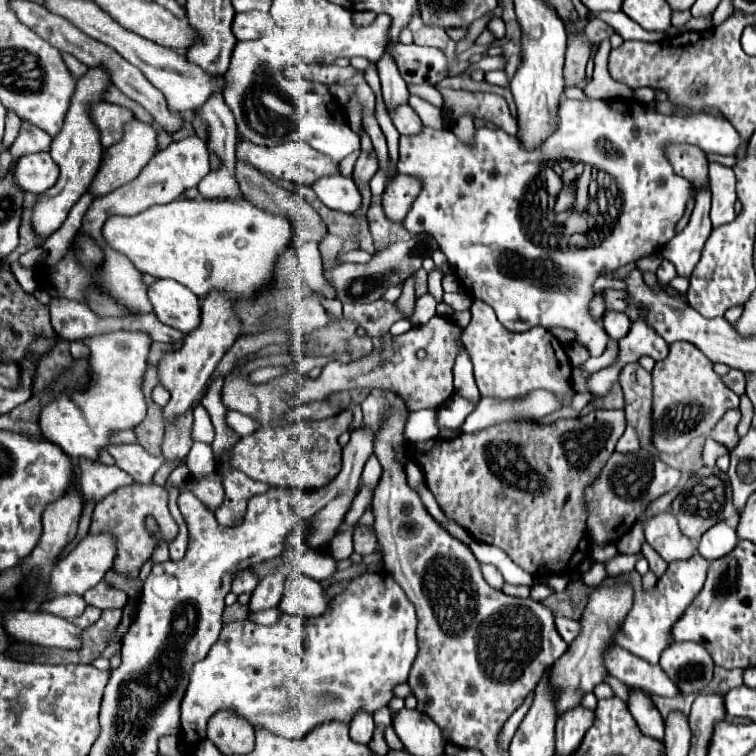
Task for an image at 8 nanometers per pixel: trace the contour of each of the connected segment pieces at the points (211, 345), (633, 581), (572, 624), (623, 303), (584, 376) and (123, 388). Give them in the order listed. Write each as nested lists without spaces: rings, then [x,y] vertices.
[[[212,293],[200,301],[202,301],[202,323],[192,333],[186,335],[180,351],[166,353],[162,363],[158,365],[160,381],[164,387],[168,387],[170,395],[172,395],[170,403],[164,407],[164,421],[170,421],[172,417],[190,409],[190,405],[204,391],[204,385],[210,379],[214,367],[220,363],[222,355],[234,345],[234,341],[240,333],[240,321],[236,319],[236,315],[232,311],[232,307],[234,307],[232,301],[226,301],[220,293]]]
[[[696,553],[688,561],[672,561],[668,565],[666,573],[658,579],[656,587],[650,591],[642,591],[640,575],[636,571],[616,577],[620,581],[622,579],[630,581],[630,585],[634,587],[634,605],[632,605],[632,611],[628,613],[628,617],[624,619],[622,629],[618,631],[616,643],[620,647],[628,649],[630,653],[644,657],[646,661],[652,661],[652,665],[656,665],[660,659],[660,653],[670,645],[672,625],[676,625],[676,621],[684,615],[684,609],[688,609],[688,605],[694,601],[694,597],[704,587],[704,581],[708,575],[708,565],[710,565],[710,561],[704,559],[700,553]]]
[[[556,617],[556,629],[560,633],[560,637],[566,643],[572,643],[576,639],[576,635],[580,633],[580,623],[574,619],[566,619],[566,617]]]
[[[608,289],[604,293],[606,299],[606,309],[616,309],[616,311],[624,311],[628,307],[628,301],[624,297],[624,291],[616,291],[616,289]]]
[[[582,369],[574,371],[574,375],[572,375],[572,385],[576,387],[578,393],[588,393],[588,377],[590,377],[590,373],[586,373],[586,371],[582,371]]]
[[[110,331],[100,333],[94,337],[86,337],[84,345],[88,347],[88,365],[90,365],[90,383],[82,391],[68,389],[62,392],[54,401],[50,401],[40,411],[40,433],[46,441],[58,445],[68,457],[72,459],[90,459],[98,461],[98,453],[110,445],[110,433],[112,431],[124,431],[134,429],[140,425],[146,417],[146,401],[142,393],[142,381],[148,365],[148,353],[152,339],[144,331]]]

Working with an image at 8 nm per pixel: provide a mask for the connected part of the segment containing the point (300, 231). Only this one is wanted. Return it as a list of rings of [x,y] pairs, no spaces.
[[[236,161],[236,181],[240,185],[240,191],[260,209],[266,209],[266,211],[272,211],[276,215],[288,215],[296,227],[296,243],[304,243],[304,241],[312,241],[312,243],[320,243],[326,233],[328,233],[328,227],[326,223],[322,221],[322,217],[304,201],[304,197],[300,197],[298,193],[292,193],[292,191],[286,191],[282,187],[278,187],[276,183],[272,183],[264,173],[260,173],[256,167],[252,165],[246,165],[244,161]]]

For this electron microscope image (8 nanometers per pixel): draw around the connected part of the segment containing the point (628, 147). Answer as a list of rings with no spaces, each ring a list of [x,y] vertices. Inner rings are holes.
[[[564,99],[564,101],[560,103],[560,109],[558,109],[558,119],[560,119],[560,127],[542,143],[540,149],[534,149],[534,151],[526,151],[526,149],[520,145],[520,141],[518,141],[516,137],[504,133],[502,129],[490,129],[490,127],[478,129],[478,131],[476,131],[474,145],[470,145],[470,147],[464,145],[464,143],[460,143],[460,141],[454,137],[454,133],[450,133],[450,129],[434,131],[434,129],[430,129],[430,127],[424,127],[424,131],[422,131],[420,135],[414,135],[414,137],[400,135],[400,143],[398,143],[398,153],[400,153],[400,157],[398,157],[398,173],[406,173],[406,175],[414,175],[414,177],[422,179],[422,191],[420,191],[420,195],[416,197],[416,201],[414,201],[412,209],[408,211],[406,219],[402,221],[402,225],[404,225],[410,233],[422,233],[422,231],[430,233],[430,235],[438,241],[438,245],[442,247],[444,255],[448,257],[448,263],[456,269],[460,281],[465,285],[464,288],[466,292],[472,297],[480,299],[480,301],[484,301],[484,303],[488,303],[488,305],[492,305],[494,311],[498,313],[498,319],[504,323],[504,327],[508,327],[510,331],[528,331],[528,329],[532,329],[532,327],[536,327],[536,325],[546,327],[546,329],[564,327],[564,329],[574,331],[574,335],[576,335],[574,339],[576,339],[580,345],[584,345],[584,347],[588,349],[590,357],[598,357],[598,355],[602,355],[604,349],[606,349],[608,333],[604,331],[602,323],[596,321],[596,319],[590,315],[590,307],[588,307],[588,305],[590,305],[590,301],[592,301],[592,297],[594,297],[594,281],[596,281],[606,269],[612,271],[612,269],[618,269],[618,267],[628,265],[628,263],[632,263],[632,261],[638,261],[638,259],[644,257],[644,255],[652,255],[652,253],[660,251],[660,249],[674,237],[674,227],[676,227],[678,219],[684,215],[684,209],[686,209],[686,203],[688,203],[688,197],[690,197],[690,181],[674,173],[672,165],[670,165],[668,159],[664,157],[664,145],[670,143],[670,141],[678,141],[678,143],[698,145],[704,153],[710,153],[710,151],[712,151],[712,153],[732,153],[732,155],[734,155],[734,153],[740,149],[740,145],[744,145],[746,141],[740,137],[740,133],[738,133],[738,131],[732,127],[732,123],[726,121],[726,119],[718,119],[718,117],[704,115],[704,113],[690,115],[690,117],[678,117],[678,115],[666,117],[666,115],[660,115],[660,113],[644,111],[644,107],[642,107],[638,101],[634,101],[634,99],[628,101],[628,107],[626,107],[626,101],[622,101],[622,99],[614,99],[612,103],[610,103],[608,99],[602,99],[602,101],[574,101],[574,99]],[[600,139],[612,143],[614,155],[610,155],[610,153],[598,149],[598,141],[600,141]],[[562,159],[568,159],[568,161],[572,161],[572,163],[588,163],[588,165],[592,165],[592,167],[596,167],[596,169],[608,173],[608,175],[616,181],[616,185],[618,185],[622,209],[620,209],[620,213],[618,213],[618,219],[616,219],[616,223],[614,223],[610,235],[604,237],[604,239],[600,241],[600,245],[596,245],[596,247],[576,247],[576,249],[570,249],[568,243],[564,241],[566,237],[562,235],[562,225],[556,225],[556,223],[554,223],[554,207],[552,207],[550,195],[548,195],[548,191],[546,191],[544,165],[546,165],[548,161],[562,161]]]

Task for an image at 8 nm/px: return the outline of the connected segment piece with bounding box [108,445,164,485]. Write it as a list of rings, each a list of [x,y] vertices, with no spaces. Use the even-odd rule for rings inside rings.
[[[112,445],[108,447],[108,453],[114,457],[116,465],[130,473],[136,483],[152,485],[152,477],[158,471],[158,467],[164,463],[162,457],[150,455],[142,445]]]

